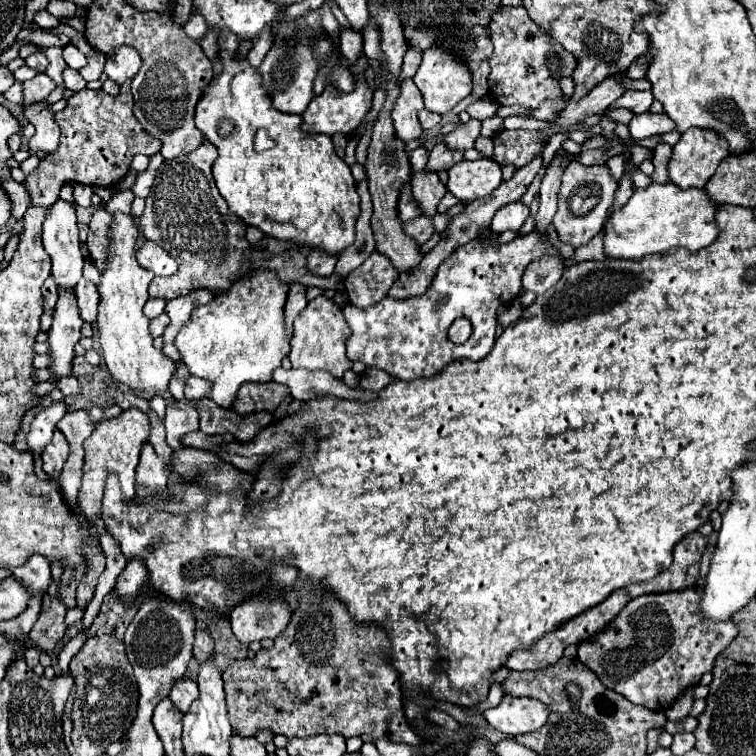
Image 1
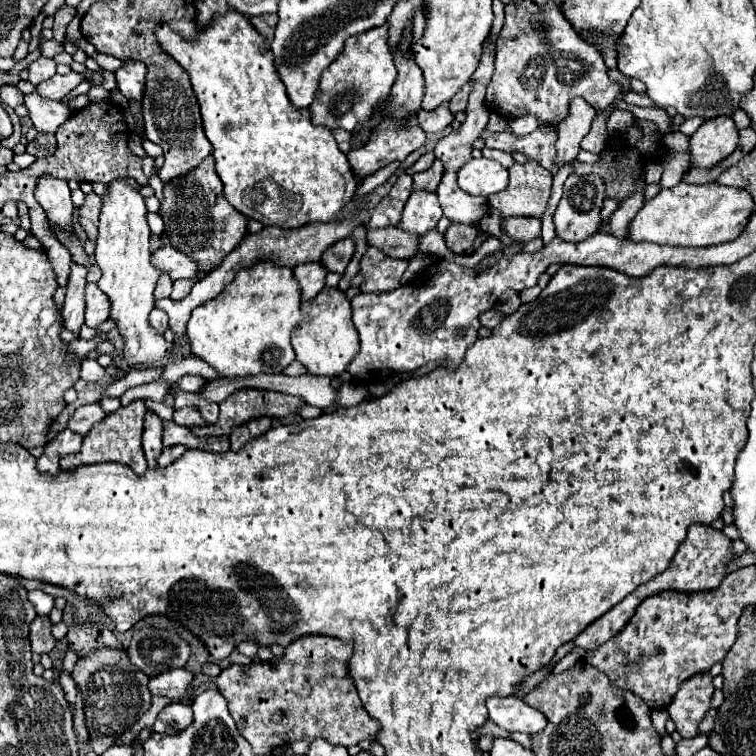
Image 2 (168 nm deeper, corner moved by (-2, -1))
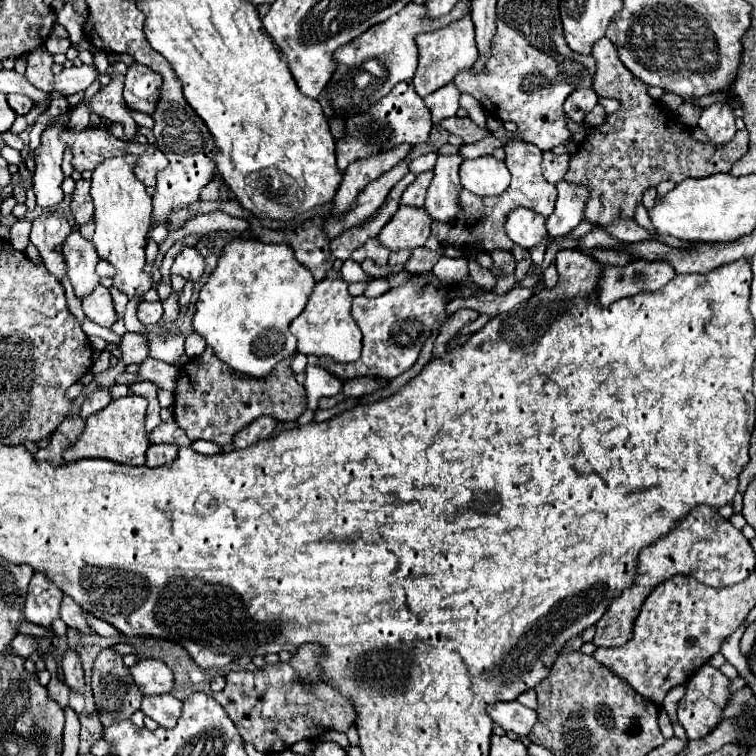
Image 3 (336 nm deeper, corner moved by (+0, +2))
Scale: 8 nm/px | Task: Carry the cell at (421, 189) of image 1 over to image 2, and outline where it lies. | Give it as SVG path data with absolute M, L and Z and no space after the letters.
M425 190L413 192L403 208L401 222L397 224L397 228L401 228L403 232L409 232L409 234L423 236L425 232L429 232L437 226L441 216L443 216L443 210L441 210L435 194L425 192Z

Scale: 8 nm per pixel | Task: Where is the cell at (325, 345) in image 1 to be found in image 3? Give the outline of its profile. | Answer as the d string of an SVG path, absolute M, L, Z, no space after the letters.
M329 271L327 277L315 285L303 313L293 319L289 329L297 337L297 351L303 355L329 357L337 363L351 363L361 355L361 331L351 317L351 295L341 273Z

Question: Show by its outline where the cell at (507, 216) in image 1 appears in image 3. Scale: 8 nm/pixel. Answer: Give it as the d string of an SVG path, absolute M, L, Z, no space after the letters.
M523 207L509 213L505 229L507 229L507 237L523 249L531 249L547 237L545 219L539 217L535 211Z

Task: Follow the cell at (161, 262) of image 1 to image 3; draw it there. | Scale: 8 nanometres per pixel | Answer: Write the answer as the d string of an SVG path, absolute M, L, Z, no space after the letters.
M183 247L171 267L171 273L181 275L187 281L197 281L203 275L203 257L197 253L195 247Z

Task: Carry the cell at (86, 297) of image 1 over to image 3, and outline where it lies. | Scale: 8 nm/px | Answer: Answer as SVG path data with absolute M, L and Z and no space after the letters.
M97 285L93 289L93 293L83 299L83 311L93 323L97 323L101 327L111 327L117 321L117 313L113 309L111 293L103 285Z

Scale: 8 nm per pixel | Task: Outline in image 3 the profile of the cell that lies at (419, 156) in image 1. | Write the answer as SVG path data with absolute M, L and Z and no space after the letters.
M437 153L421 155L421 157L417 157L415 161L409 163L409 171L415 173L415 175L417 175L417 173L423 173L423 171L431 171L433 165L435 165L435 161L437 161Z

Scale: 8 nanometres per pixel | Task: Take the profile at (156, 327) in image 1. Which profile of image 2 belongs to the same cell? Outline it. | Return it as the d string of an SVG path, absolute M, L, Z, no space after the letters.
M159 308L151 310L151 314L149 314L149 324L155 328L155 332L163 334L163 332L165 332L165 328L169 326L167 322L169 322L169 320L167 320L167 316L165 316L165 312L163 312L163 310L159 310Z

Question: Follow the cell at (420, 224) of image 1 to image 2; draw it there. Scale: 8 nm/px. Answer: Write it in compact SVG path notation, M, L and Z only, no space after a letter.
M395 226L367 232L367 246L379 248L387 256L401 258L401 260L409 260L415 256L417 242L419 242L419 236L407 234Z

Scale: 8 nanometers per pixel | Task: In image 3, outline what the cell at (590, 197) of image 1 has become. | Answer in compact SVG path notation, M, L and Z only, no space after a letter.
M559 181L557 191L559 195L555 211L547 219L547 231L551 239L569 235L585 219L585 205L591 193L585 185L567 183L567 181Z

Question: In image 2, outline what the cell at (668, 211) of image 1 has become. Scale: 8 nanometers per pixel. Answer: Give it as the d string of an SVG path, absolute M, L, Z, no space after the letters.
M679 182L675 188L661 190L645 202L629 226L629 240L655 242L669 246L713 246L735 240L753 214L753 196L743 188L711 184Z

